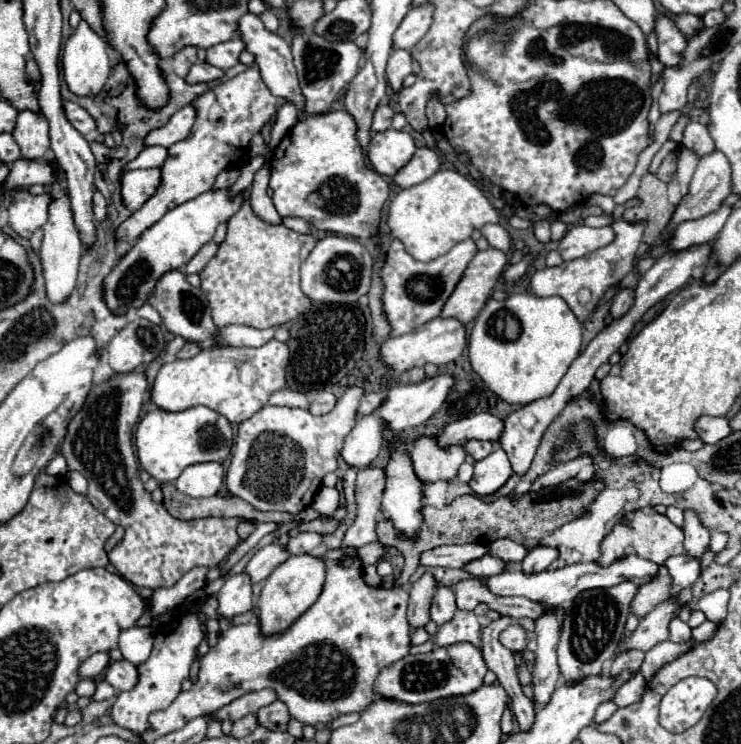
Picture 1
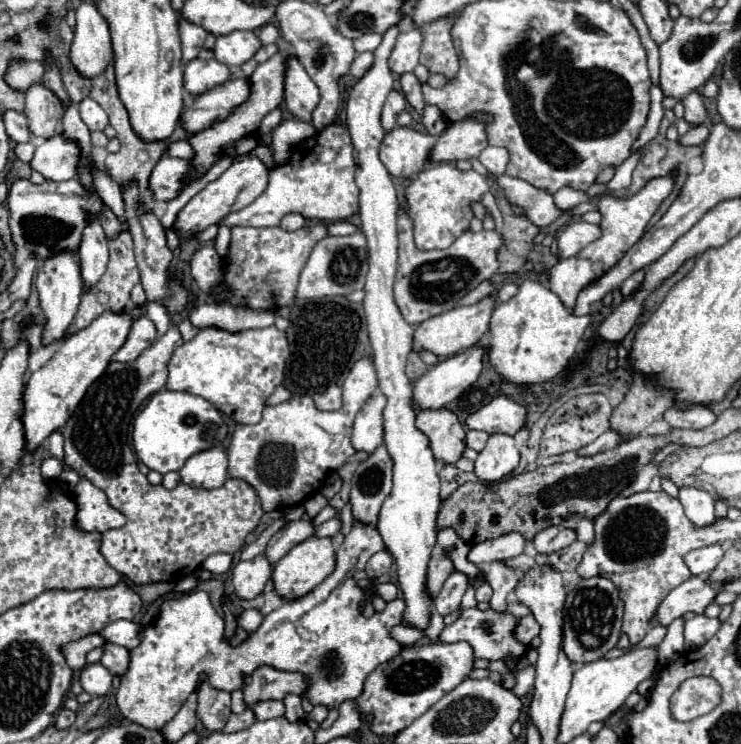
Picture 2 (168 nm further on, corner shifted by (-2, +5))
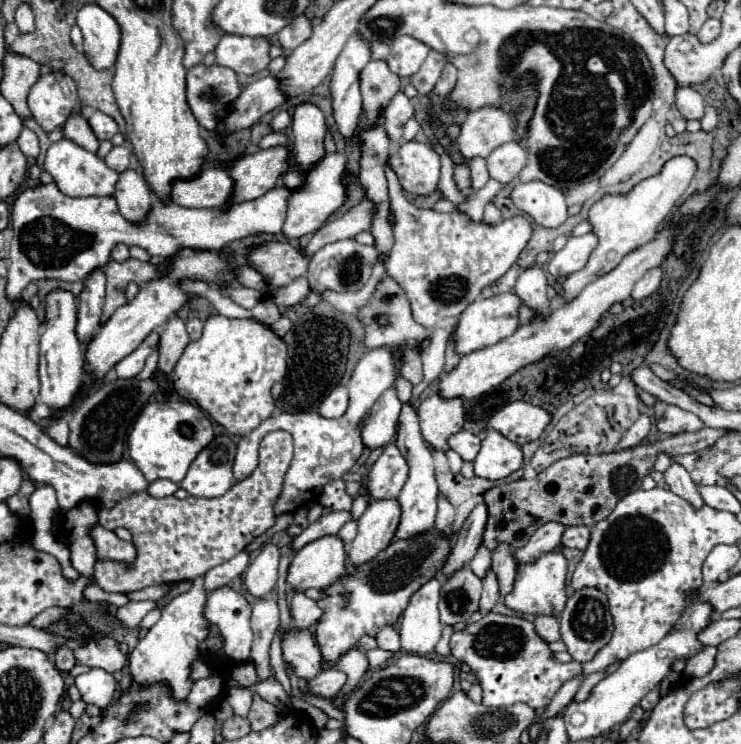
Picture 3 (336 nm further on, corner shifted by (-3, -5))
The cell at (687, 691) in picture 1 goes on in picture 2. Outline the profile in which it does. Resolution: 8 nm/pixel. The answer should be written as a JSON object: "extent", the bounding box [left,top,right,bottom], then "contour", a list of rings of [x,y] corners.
{"extent":[670,677,720,721],"contour":[[[690,677],[670,697],[670,713],[678,721],[692,721],[720,703],[720,685],[712,677]]]}

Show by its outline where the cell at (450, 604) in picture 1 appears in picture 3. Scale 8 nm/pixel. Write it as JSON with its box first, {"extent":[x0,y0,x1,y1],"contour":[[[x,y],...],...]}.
{"extent":[439,567,483,625],"contour":[[[463,567],[443,579],[439,613],[445,625],[467,623],[469,617],[479,611],[483,581],[469,569]]]}

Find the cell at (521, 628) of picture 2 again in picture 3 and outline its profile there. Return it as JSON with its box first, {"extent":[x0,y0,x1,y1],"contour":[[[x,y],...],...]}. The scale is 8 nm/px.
{"extent":[535,615,561,643],"contour":[[[539,615],[535,619],[535,631],[547,643],[559,641],[561,639],[561,633],[559,633],[559,617],[555,617],[555,615]]]}

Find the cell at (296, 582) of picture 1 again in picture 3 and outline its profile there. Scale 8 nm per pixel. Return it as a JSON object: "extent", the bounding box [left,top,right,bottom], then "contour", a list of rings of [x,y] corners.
{"extent":[287,535,347,591],"contour":[[[337,535],[319,537],[319,539],[307,543],[303,549],[297,551],[297,555],[293,557],[293,563],[289,565],[287,583],[291,583],[297,591],[305,591],[311,587],[325,589],[345,573],[345,559],[347,559],[345,543]]]}

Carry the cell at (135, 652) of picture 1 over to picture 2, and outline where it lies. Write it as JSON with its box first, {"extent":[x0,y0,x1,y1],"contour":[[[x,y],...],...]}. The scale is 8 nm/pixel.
{"extent":[100,619,142,649],"contour":[[[120,619],[110,623],[104,631],[100,631],[100,635],[110,643],[116,643],[126,649],[134,649],[134,645],[138,645],[138,637],[142,637],[142,625]]]}

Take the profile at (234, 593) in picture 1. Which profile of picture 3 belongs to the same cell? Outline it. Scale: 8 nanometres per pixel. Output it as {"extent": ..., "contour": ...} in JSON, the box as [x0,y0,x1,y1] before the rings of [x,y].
{"extent":[245,543,279,597],"contour":[[[267,543],[261,553],[249,563],[245,571],[247,591],[255,597],[267,597],[277,583],[277,567],[279,567],[279,547]]]}

